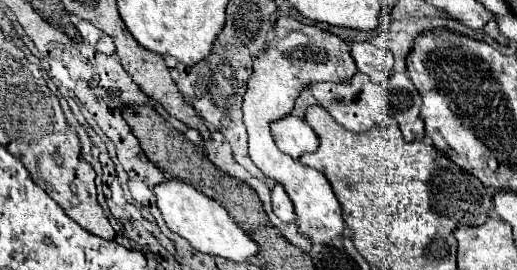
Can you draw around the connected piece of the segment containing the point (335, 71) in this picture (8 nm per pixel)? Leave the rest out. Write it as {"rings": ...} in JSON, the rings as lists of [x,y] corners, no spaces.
{"rings":[[[281,16],[275,24],[275,34],[277,34],[275,50],[261,52],[253,64],[253,76],[249,80],[249,88],[245,92],[243,102],[243,122],[249,130],[251,160],[267,178],[279,182],[289,194],[295,206],[301,236],[309,238],[311,242],[331,246],[333,240],[343,238],[345,230],[341,204],[333,194],[329,180],[321,172],[307,168],[301,162],[291,160],[291,156],[279,152],[279,148],[271,138],[269,122],[287,116],[293,110],[295,98],[303,88],[307,88],[307,84],[347,82],[357,72],[357,66],[349,54],[349,46],[345,46],[345,42],[339,36],[329,34],[317,26],[303,24],[291,16]]]}

